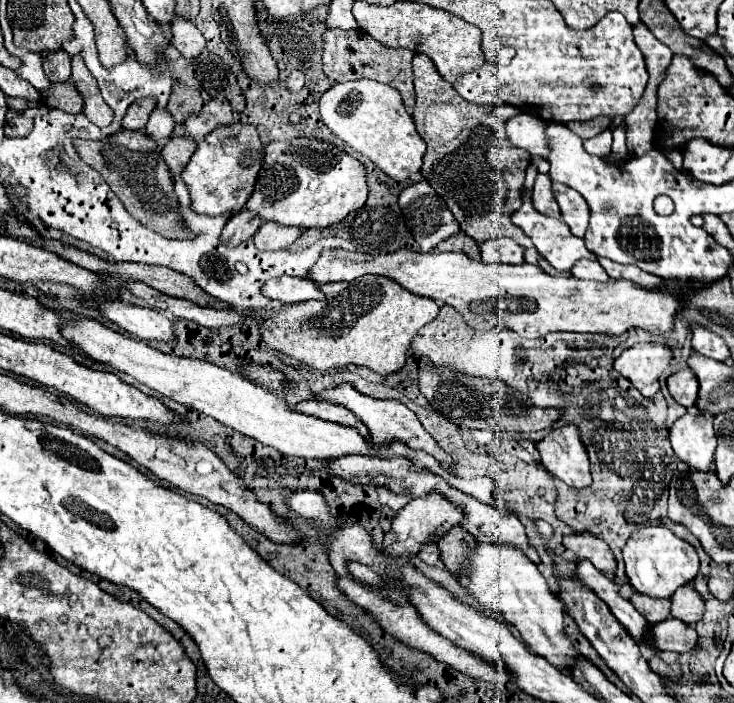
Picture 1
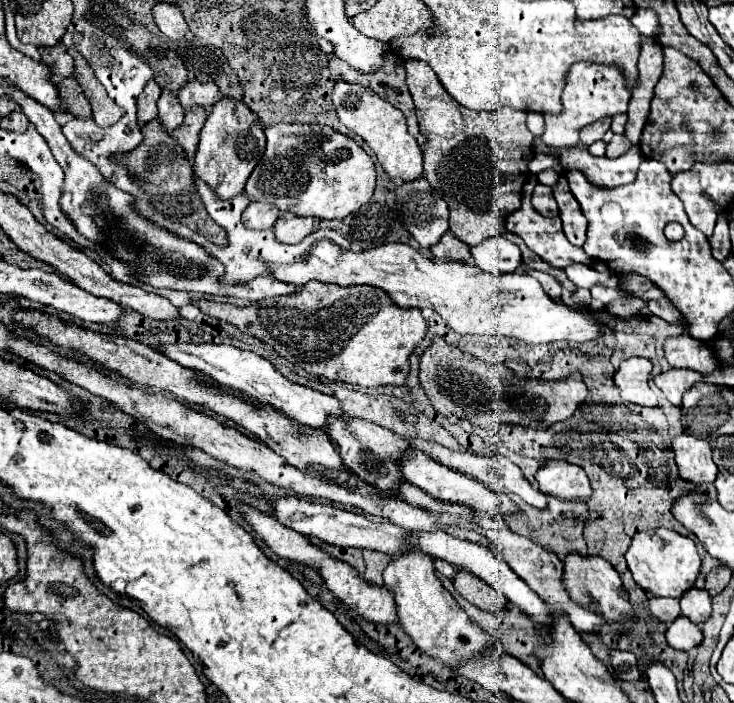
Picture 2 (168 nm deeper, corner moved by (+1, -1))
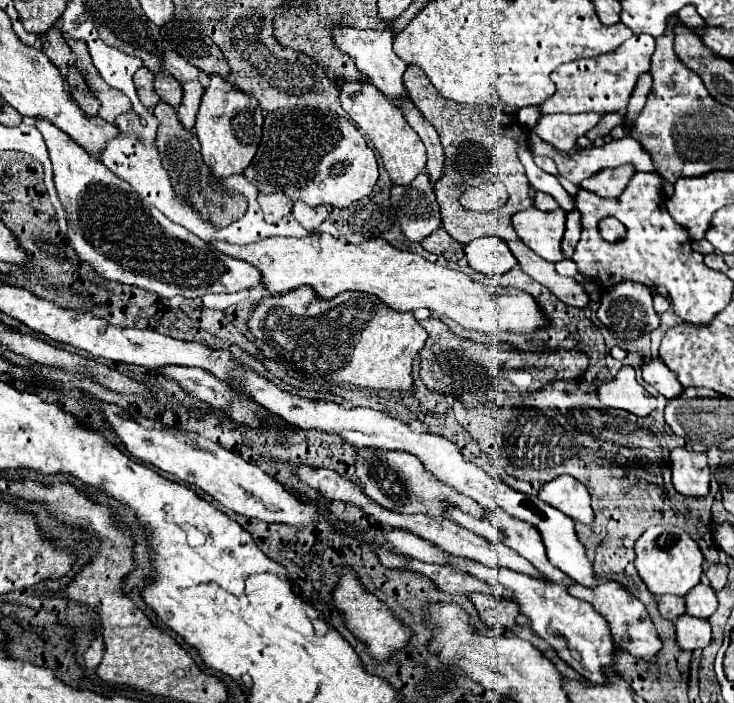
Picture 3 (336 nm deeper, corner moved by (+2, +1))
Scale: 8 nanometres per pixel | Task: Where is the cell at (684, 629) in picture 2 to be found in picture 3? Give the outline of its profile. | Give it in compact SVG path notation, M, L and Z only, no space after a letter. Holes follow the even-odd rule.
M683 614L675 620L677 644L681 650L699 650L711 642L711 626L707 620Z

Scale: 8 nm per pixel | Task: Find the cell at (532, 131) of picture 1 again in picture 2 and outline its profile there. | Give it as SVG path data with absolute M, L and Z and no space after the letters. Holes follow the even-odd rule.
M578 62L570 68L566 88L562 92L562 116L544 116L544 132L542 142L548 148L570 148L578 142L578 130L592 124L604 116L624 114L628 108L630 92L626 90L626 82L622 72L614 66L592 64L592 62Z

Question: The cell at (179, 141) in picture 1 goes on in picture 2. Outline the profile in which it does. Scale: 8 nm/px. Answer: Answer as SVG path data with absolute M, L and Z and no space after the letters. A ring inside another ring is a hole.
M192 108L186 112L184 122L172 132L172 136L184 148L186 160L192 160L196 154L196 146L200 140L200 130L204 126L204 120L206 120L206 110L204 108Z

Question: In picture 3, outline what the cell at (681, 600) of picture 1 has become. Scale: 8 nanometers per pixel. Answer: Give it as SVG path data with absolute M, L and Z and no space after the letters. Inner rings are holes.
M697 584L689 594L685 596L687 600L687 614L695 618L709 618L717 610L717 596L711 586L707 584Z

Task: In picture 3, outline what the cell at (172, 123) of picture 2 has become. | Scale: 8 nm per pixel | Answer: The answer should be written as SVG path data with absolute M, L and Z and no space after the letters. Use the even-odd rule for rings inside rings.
M165 70L155 74L155 92L159 94L159 98L163 102L167 102L175 108L181 104L181 98L183 98L181 84L171 74L165 74Z

